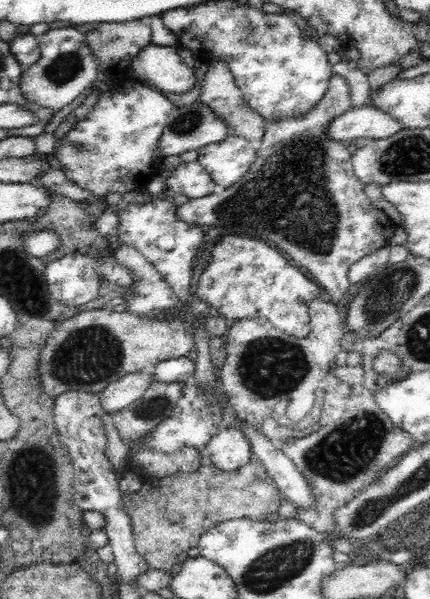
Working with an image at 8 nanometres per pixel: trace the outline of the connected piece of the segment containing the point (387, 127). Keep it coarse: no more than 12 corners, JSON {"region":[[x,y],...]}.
{"region":[[352,107],[328,126],[344,142],[382,140],[402,129],[388,112]]}

